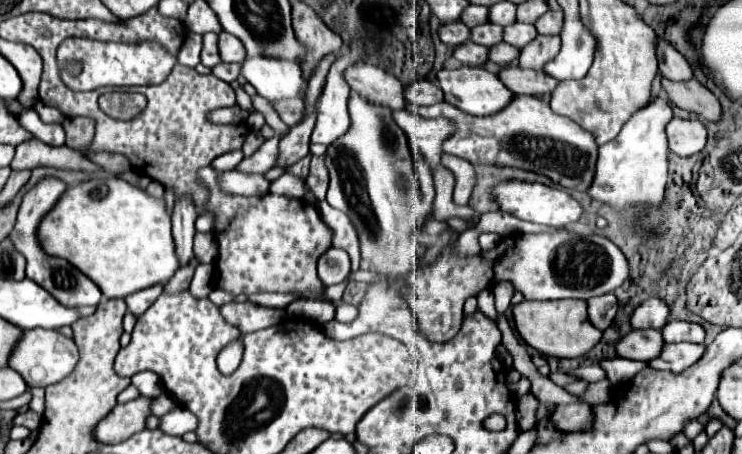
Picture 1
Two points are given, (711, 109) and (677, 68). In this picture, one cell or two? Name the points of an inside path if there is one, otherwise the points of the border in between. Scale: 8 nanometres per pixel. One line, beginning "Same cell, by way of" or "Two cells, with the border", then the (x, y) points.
Two cells, with the border (663, 78), (668, 78), (670, 81), (675, 82), (688, 82), (692, 81), (692, 79), (695, 78)

